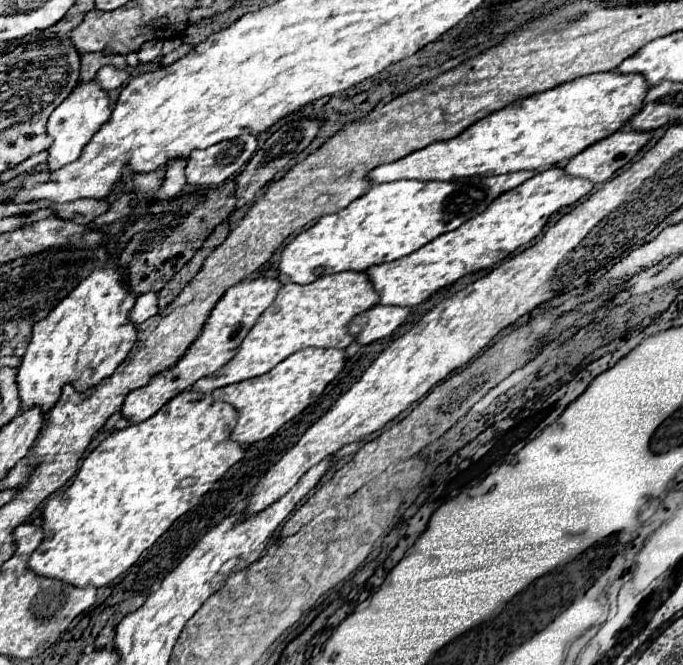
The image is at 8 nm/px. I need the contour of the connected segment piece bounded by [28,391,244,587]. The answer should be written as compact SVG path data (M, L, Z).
M184 391L184 393L178 393L178 397L172 397L154 417L150 417L150 419L146 419L142 423L132 423L126 429L110 433L94 451L90 451L82 459L82 467L78 469L72 485L68 489L64 489L64 491L52 493L48 497L48 501L44 503L44 507L42 507L44 539L42 539L42 545L30 555L28 567L32 567L32 571L36 575L60 579L60 581L66 581L68 585L78 585L78 587L102 587L102 585L110 583L112 579L116 579L120 573L128 571L136 563L136 559L142 555L142 551L146 551L182 513L196 507L200 497L214 485L214 481L218 481L236 461L240 461L244 457L244 449L238 443L228 439L234 425L236 425L236 411L228 403L216 403L210 395L200 393L200 391Z

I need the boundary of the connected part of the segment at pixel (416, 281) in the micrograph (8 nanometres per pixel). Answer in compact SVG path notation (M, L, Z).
M550 167L546 171L536 173L530 181L502 193L498 201L492 201L478 217L462 223L458 229L436 237L426 245L426 249L418 249L410 257L402 257L402 261L374 265L366 271L368 279L372 281L380 305L398 305L398 307L414 307L430 297L440 287L454 283L456 279L474 273L478 269L486 269L508 257L514 249L532 241L542 227L546 225L548 217L562 207L576 203L584 197L594 185L586 179L570 177L560 167Z

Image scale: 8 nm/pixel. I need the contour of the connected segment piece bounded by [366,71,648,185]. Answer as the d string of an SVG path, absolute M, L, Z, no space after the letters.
M610 71L578 77L576 81L566 81L562 85L556 85L554 89L546 89L542 93L512 101L512 105L506 105L482 117L452 139L430 143L430 147L414 151L398 161L378 165L366 175L366 179L370 181L370 185L400 179L450 181L458 177L488 173L502 175L556 165L572 159L588 145L618 131L626 123L626 119L642 107L646 91L648 83L638 73L620 75Z

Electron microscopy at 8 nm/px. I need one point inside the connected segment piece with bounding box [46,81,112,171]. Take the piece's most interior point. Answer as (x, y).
(72, 124)

